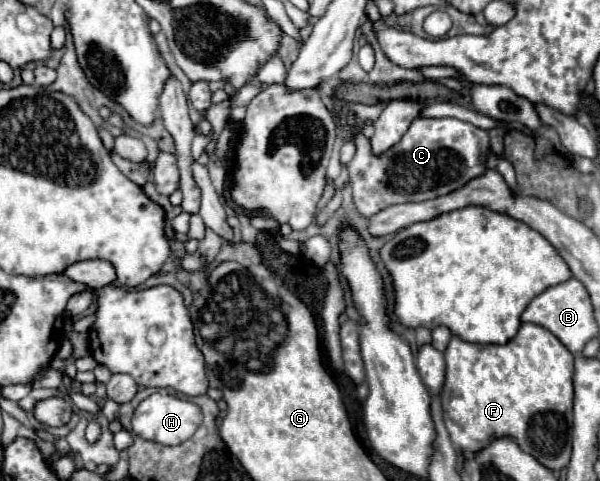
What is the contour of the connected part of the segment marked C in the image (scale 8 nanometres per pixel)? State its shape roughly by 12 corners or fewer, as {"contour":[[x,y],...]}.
{"contour":[[415,119],[385,155],[355,133],[361,217],[461,189],[485,173],[489,133]]}

